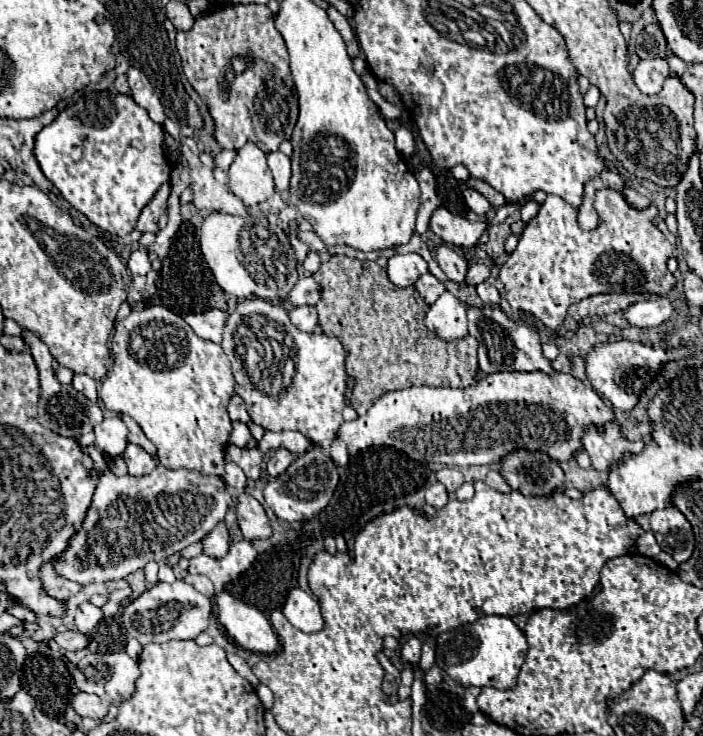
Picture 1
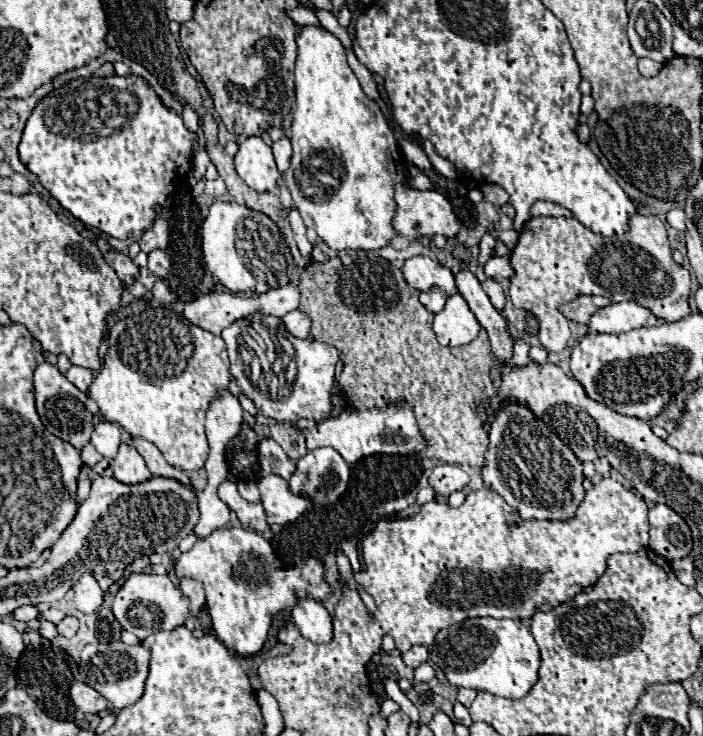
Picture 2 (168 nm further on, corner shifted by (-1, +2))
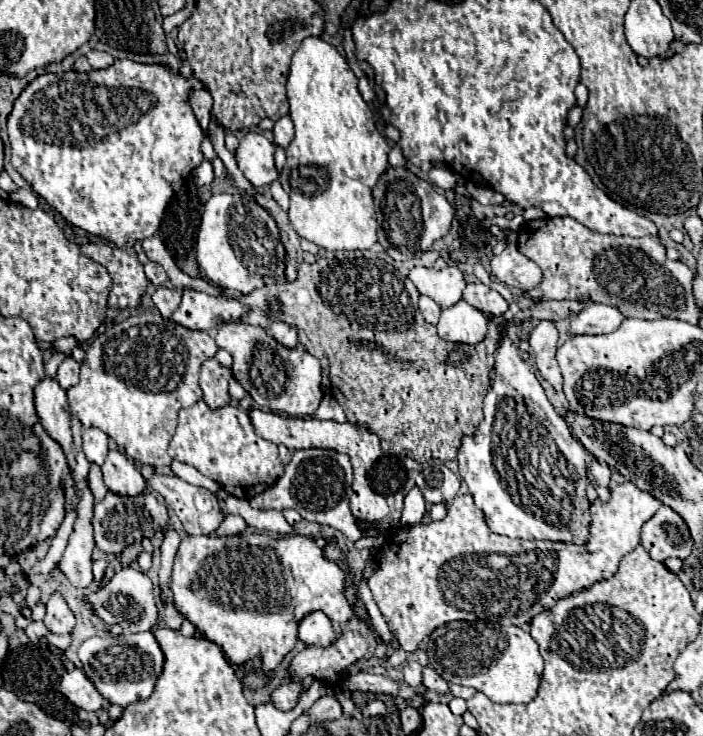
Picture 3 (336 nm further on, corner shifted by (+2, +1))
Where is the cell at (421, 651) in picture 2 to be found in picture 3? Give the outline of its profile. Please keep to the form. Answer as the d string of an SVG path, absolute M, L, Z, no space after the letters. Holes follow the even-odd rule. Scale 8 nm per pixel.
M409 661L403 665L403 681L411 687L421 687L421 671L423 667L417 661Z

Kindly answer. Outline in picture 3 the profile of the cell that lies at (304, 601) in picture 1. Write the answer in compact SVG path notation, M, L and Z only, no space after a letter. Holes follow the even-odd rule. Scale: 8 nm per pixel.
M315 611L301 619L299 623L299 639L305 645L315 647L329 647L335 641L335 631L331 619L323 611Z

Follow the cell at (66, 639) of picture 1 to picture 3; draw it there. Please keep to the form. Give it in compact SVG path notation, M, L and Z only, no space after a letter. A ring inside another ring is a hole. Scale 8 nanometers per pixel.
M53 593L47 601L47 615L43 619L45 627L51 631L51 633L57 633L57 635L67 635L73 631L75 627L75 615L71 613L71 609L67 607L65 599L61 593Z

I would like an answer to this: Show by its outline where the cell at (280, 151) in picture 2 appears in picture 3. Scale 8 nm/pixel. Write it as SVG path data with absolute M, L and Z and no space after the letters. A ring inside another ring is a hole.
M289 115L281 117L281 119L275 123L275 127L273 127L275 143L277 143L277 145L281 145L281 147L287 147L287 145L291 143L293 133L295 133L295 129L293 129L293 121L291 121L291 117L289 117Z

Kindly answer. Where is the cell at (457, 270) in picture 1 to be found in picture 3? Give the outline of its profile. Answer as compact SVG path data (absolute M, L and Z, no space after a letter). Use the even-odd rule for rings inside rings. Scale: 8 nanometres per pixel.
M505 335L499 341L495 353L495 377L491 389L483 399L483 419L473 435L461 437L461 447L457 453L459 475L469 487L477 507L483 511L487 527L493 533L519 539L545 539L585 545L589 539L589 499L585 495L587 487L587 451L571 435L565 419L549 403L535 369L529 367L511 339Z

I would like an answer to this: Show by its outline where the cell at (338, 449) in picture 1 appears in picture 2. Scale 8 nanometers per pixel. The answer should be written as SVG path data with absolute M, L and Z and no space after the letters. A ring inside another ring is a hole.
M316 448L298 460L290 486L298 494L308 494L314 504L328 506L348 488L350 466L334 448Z

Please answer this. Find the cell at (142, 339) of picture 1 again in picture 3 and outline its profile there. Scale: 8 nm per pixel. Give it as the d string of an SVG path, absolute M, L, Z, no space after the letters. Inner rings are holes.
M153 313L133 315L105 333L99 333L85 349L79 383L67 391L69 411L83 423L85 429L97 427L107 433L107 437L113 439L131 459L151 467L165 467L171 463L167 445L177 427L177 411L193 405L197 399L203 399L197 383L197 371L205 359L215 357L217 349L215 339L207 331L193 331Z

